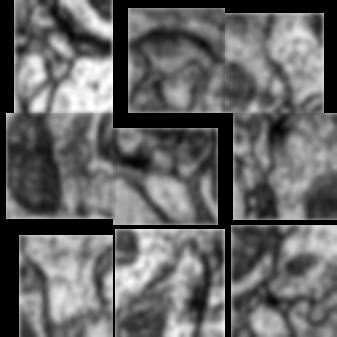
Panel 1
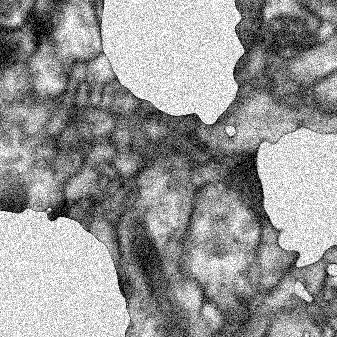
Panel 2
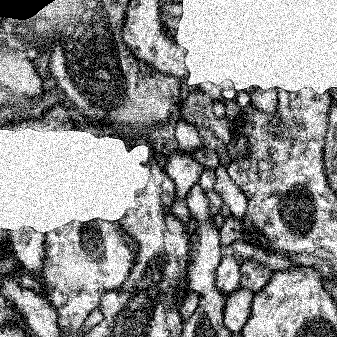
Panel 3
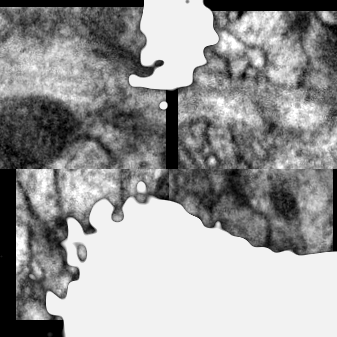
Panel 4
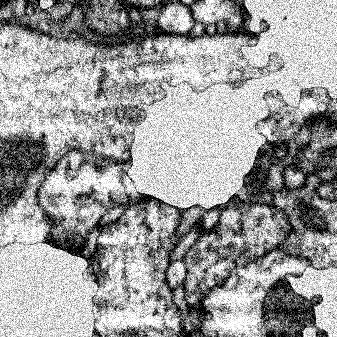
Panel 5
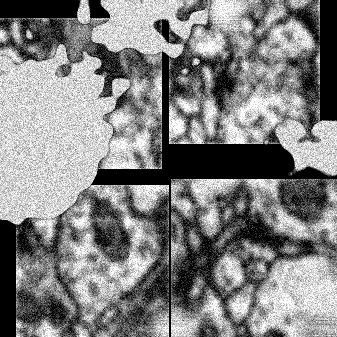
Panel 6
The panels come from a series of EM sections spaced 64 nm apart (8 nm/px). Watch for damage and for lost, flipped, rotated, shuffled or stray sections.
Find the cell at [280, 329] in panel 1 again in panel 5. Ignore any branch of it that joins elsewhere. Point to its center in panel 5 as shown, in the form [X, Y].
[175, 20]

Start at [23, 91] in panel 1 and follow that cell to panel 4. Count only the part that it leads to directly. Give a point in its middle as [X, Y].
[204, 213]

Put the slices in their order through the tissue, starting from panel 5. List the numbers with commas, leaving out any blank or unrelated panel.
5, 4, 2, 3, 6, 1

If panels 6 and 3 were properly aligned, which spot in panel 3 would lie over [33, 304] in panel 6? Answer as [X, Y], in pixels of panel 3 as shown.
[18, 310]

